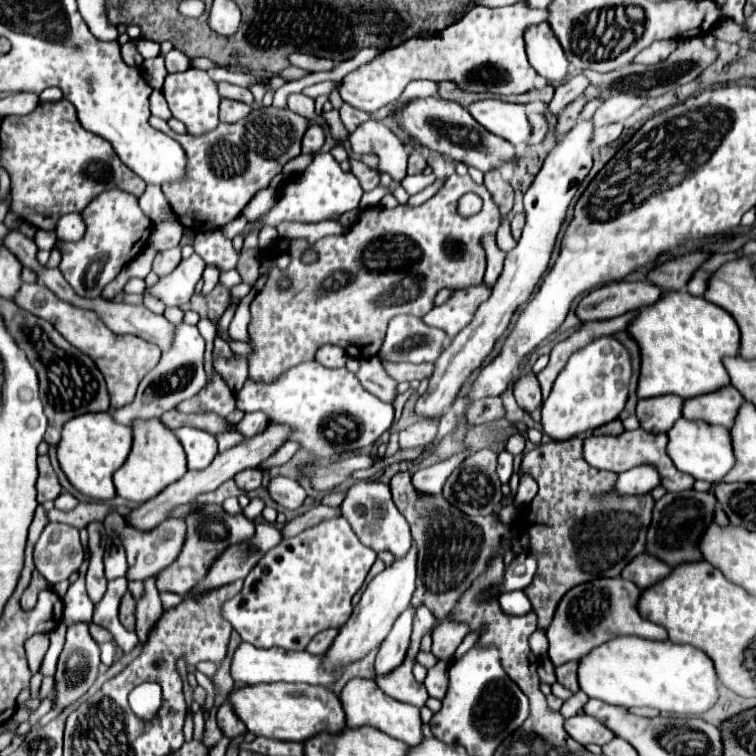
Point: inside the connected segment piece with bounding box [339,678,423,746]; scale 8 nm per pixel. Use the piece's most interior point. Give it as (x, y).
(363, 702)

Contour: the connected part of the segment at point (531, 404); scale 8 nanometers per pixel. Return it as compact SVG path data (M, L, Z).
M529 372L529 374L523 374L521 378L517 378L515 386L513 386L513 396L525 412L533 412L537 406L541 406L543 400L541 400L541 388L539 388L537 376L533 372Z

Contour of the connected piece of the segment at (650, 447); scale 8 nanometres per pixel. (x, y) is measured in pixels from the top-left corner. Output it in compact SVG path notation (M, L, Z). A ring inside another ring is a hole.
M637 428L633 432L623 432L621 436L589 436L585 438L583 454L591 466L595 466L597 470L609 470L609 472L625 472L639 464L655 464L661 474L661 484L669 492L681 492L681 490L693 488L693 476L679 472L673 466L671 458L665 452L665 446L667 446L667 434L653 434L643 428Z

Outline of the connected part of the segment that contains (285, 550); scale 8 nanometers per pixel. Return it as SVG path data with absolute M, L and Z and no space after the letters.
M343 516L325 520L293 538L281 540L273 550L269 550L269 554L265 554L253 572L245 578L243 590L223 604L221 614L231 622L231 626L245 642L257 648L277 646L283 650L305 650L317 632L327 628L341 628L349 620L353 610L351 600L363 586L375 558L377 554L361 544Z

